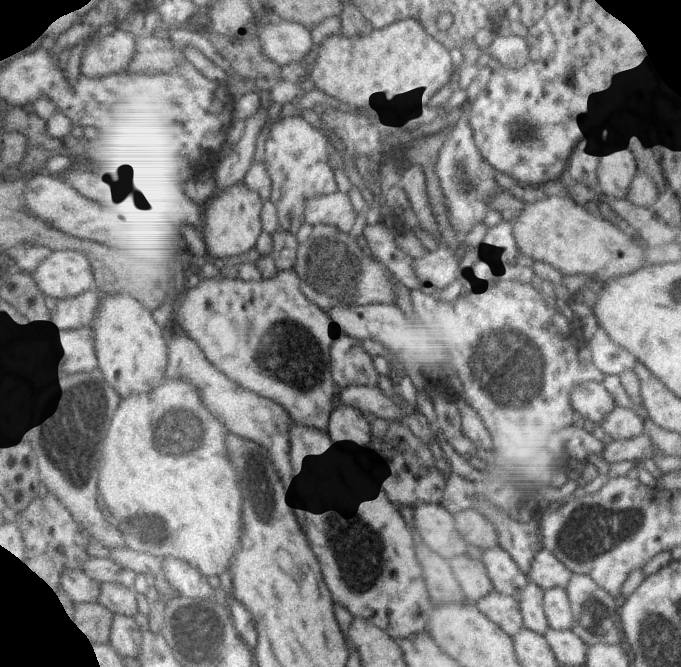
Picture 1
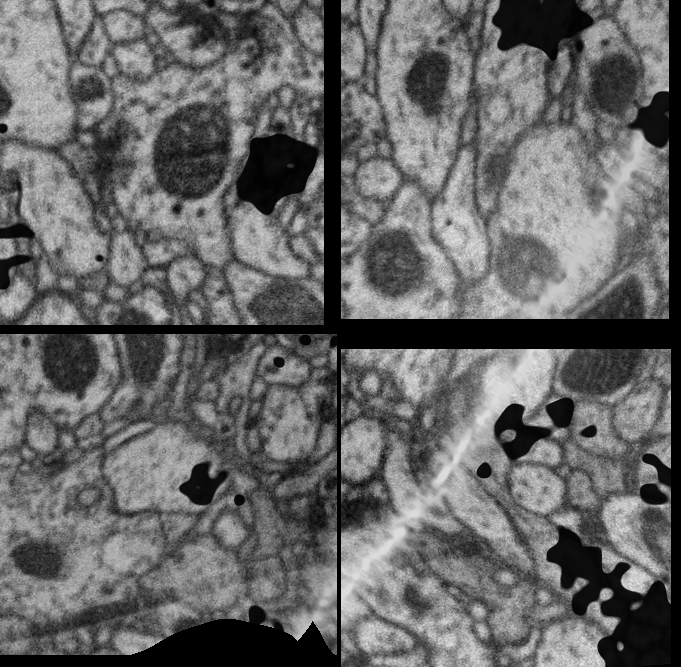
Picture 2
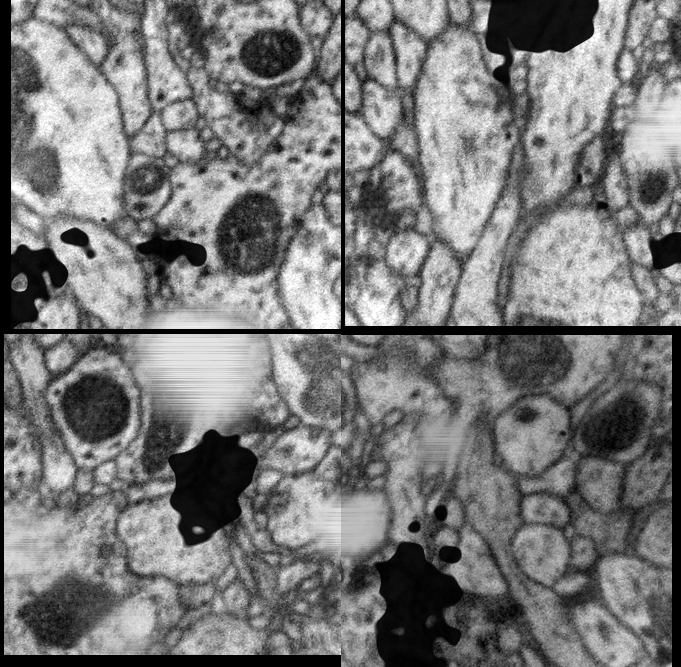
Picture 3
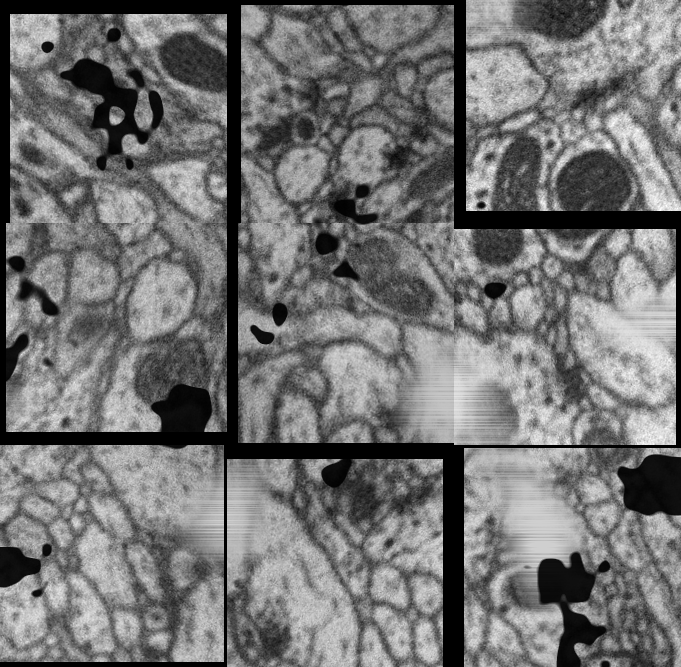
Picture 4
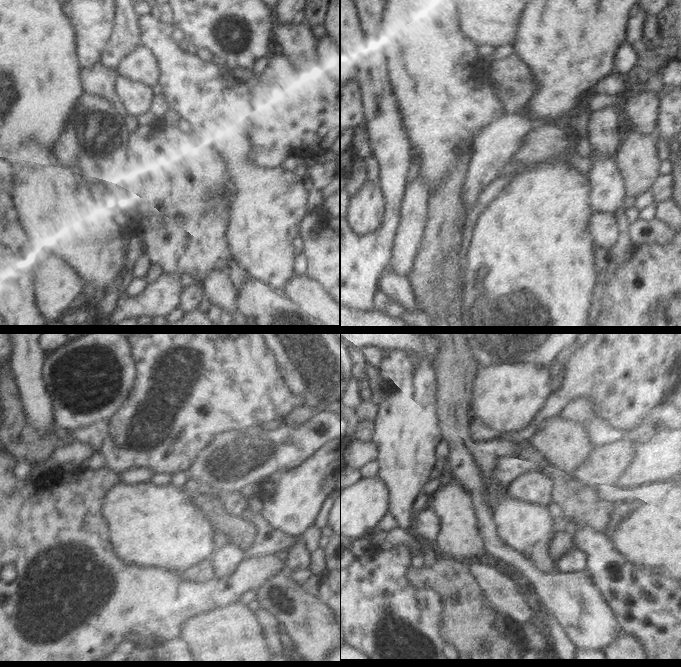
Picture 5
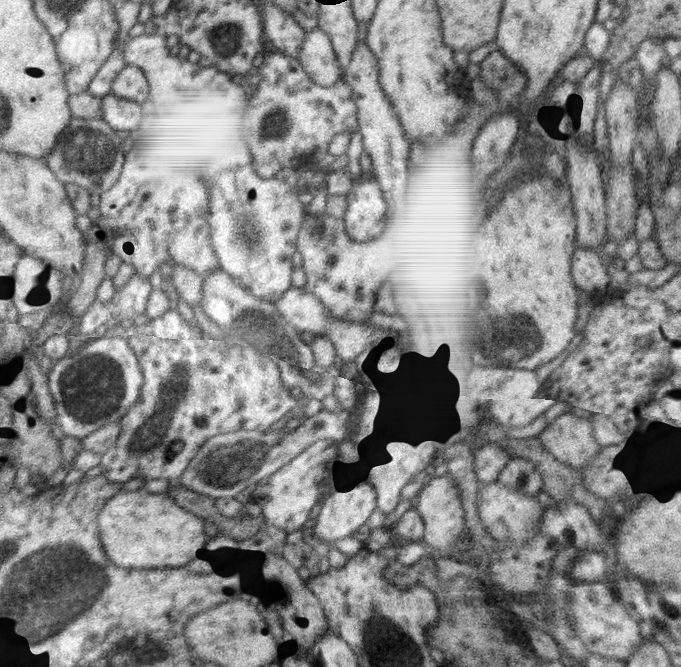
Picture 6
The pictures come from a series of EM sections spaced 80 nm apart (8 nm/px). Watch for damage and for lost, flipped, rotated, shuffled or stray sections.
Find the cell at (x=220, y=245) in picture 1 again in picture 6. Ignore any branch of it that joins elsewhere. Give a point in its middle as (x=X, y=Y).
(x=341, y=514)

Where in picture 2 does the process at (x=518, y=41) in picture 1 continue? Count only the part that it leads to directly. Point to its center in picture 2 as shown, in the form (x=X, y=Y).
(x=42, y=437)

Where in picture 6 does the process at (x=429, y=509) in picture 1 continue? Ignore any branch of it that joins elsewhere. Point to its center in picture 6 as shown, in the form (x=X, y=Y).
(x=318, y=59)

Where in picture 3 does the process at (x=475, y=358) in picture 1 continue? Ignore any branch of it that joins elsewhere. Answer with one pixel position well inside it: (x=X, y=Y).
(x=222, y=239)

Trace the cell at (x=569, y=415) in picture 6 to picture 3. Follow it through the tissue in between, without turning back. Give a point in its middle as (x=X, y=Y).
(x=599, y=481)

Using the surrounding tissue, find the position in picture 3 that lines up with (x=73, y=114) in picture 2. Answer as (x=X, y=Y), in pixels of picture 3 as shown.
(x=135, y=204)

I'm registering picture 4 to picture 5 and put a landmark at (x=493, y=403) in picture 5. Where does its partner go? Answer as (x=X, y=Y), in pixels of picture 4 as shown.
(x=176, y=291)

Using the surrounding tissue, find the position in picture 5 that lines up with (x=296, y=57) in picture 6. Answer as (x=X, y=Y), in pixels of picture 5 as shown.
(x=303, y=60)

